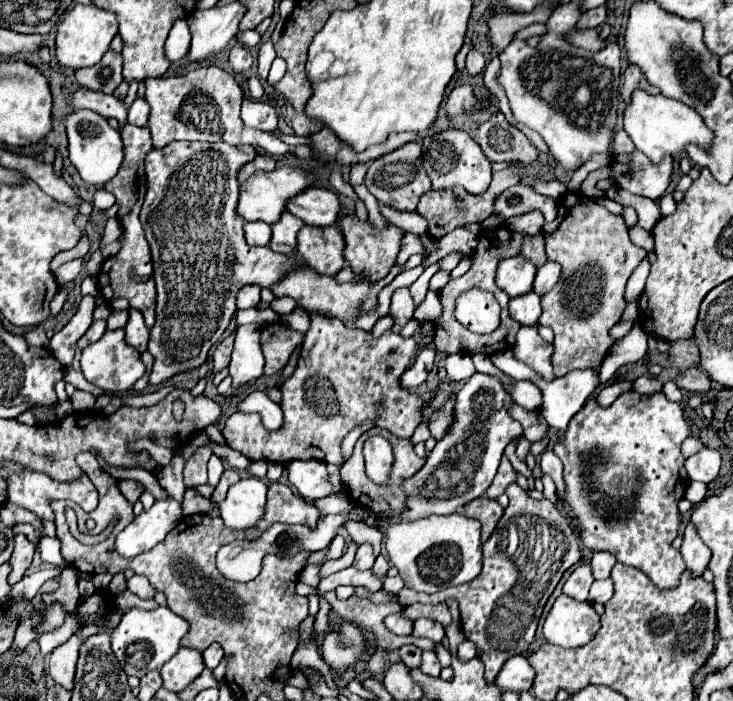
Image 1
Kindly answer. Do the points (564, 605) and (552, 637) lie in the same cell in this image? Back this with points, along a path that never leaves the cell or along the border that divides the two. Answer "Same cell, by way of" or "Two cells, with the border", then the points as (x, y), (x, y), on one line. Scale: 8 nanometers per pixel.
Same cell, by way of (562, 621)

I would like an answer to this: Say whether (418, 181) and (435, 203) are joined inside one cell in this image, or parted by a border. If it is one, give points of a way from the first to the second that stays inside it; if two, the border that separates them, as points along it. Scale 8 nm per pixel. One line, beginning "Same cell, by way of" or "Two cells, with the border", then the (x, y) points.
Two cells, with the border (416, 211), (420, 198), (424, 194), (427, 194), (428, 192), (430, 192), (430, 190), (433, 189)

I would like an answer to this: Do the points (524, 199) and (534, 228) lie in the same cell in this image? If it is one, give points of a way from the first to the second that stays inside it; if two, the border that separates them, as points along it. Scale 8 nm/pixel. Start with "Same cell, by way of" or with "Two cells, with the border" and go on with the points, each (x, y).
Two cells, with the border (503, 221), (509, 220), (514, 216), (519, 216), (520, 214), (526, 212), (531, 212), (532, 210), (539, 210), (543, 214), (545, 223)

